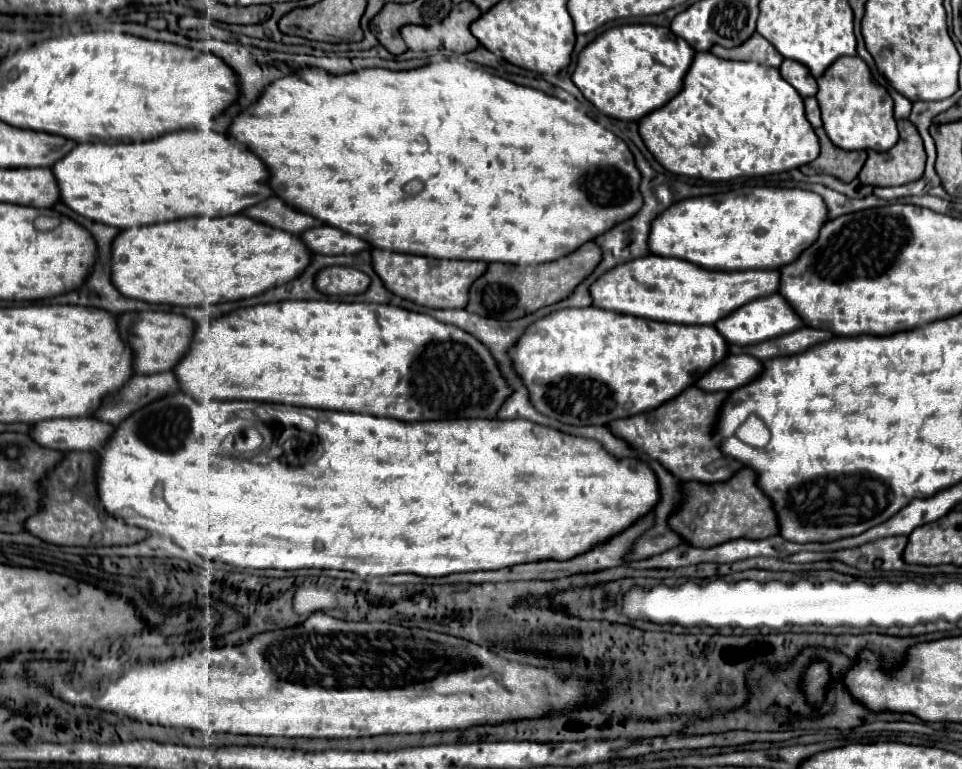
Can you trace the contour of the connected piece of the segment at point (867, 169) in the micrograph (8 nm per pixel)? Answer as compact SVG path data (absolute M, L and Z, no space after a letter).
M900 119L898 121L898 131L900 131L900 139L896 143L896 147L892 147L890 151L884 153L876 153L876 151L868 151L868 159L858 175L858 179L864 185L872 185L872 187L888 187L888 185L906 185L910 181L920 179L920 175L924 173L924 163L926 163L926 151L920 139L920 133L916 131L916 127L906 121Z

